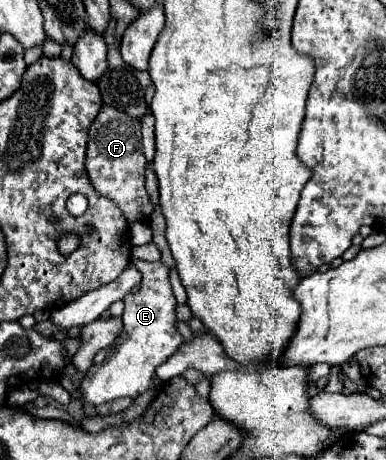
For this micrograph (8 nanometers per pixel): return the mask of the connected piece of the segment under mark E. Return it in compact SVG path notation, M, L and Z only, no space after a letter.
M133 261L143 275L141 289L125 295L123 311L123 337L113 343L101 363L93 363L81 381L81 391L87 403L101 405L117 397L139 397L151 387L155 369L165 363L181 345L183 337L177 331L177 301L169 283L169 267L163 261L147 263Z

